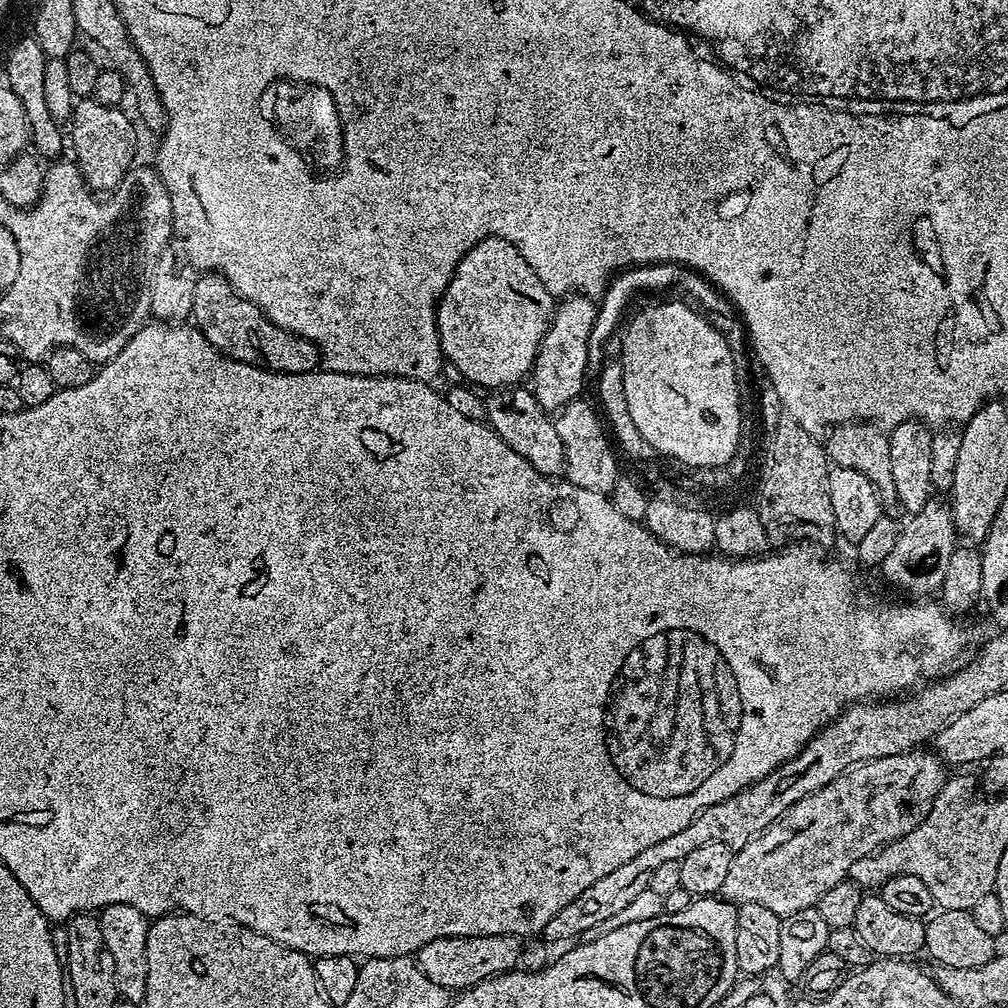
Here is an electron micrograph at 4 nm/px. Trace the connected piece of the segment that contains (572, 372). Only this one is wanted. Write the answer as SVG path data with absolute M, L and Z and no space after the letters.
M568 294L555 305L552 321L540 343L536 361L532 364L530 387L536 400L549 414L559 413L571 400L577 399L584 388L588 370L588 339L594 330L598 304L593 297Z

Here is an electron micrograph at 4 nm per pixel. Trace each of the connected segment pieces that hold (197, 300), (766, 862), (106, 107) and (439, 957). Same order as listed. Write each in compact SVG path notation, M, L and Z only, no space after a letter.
M219 272L197 275L190 320L210 346L232 360L282 374L315 372L320 364L320 351L314 342L270 322L261 308L236 293L234 286Z
M921 746L913 748L910 752L894 754L886 758L863 760L861 764L856 764L852 768L846 769L841 776L834 778L834 782L822 786L822 790L814 790L814 794L802 798L802 802L790 806L790 810L786 810L786 814L779 816L768 829L757 834L750 843L742 846L735 853L732 869L730 874L726 874L726 882L722 882L719 895L723 899L732 901L737 906L749 904L750 902L758 902L758 906L764 906L768 910L773 910L781 918L797 913L798 910L816 907L816 903L822 898L822 894L826 894L826 890L830 890L830 886L838 886L838 882L848 879L850 866L854 866L854 862L858 862L858 858L866 858L878 851L879 848L885 848L890 842L910 834L910 830L914 830L914 826L921 824L926 818L926 814L930 814L930 810L934 807L934 798L938 798L938 794L942 790L946 779L946 773L944 773L946 765L935 751L929 750L927 752L928 750L927 747Z
M80 98L73 103L70 144L76 147L74 163L79 166L88 187L93 193L108 194L120 185L122 178L137 163L136 128L122 109L96 99Z
M502 934L443 936L434 938L434 942L426 942L426 946L415 952L414 959L430 982L449 990L463 990L491 976L513 971L522 960L522 940L519 936Z

